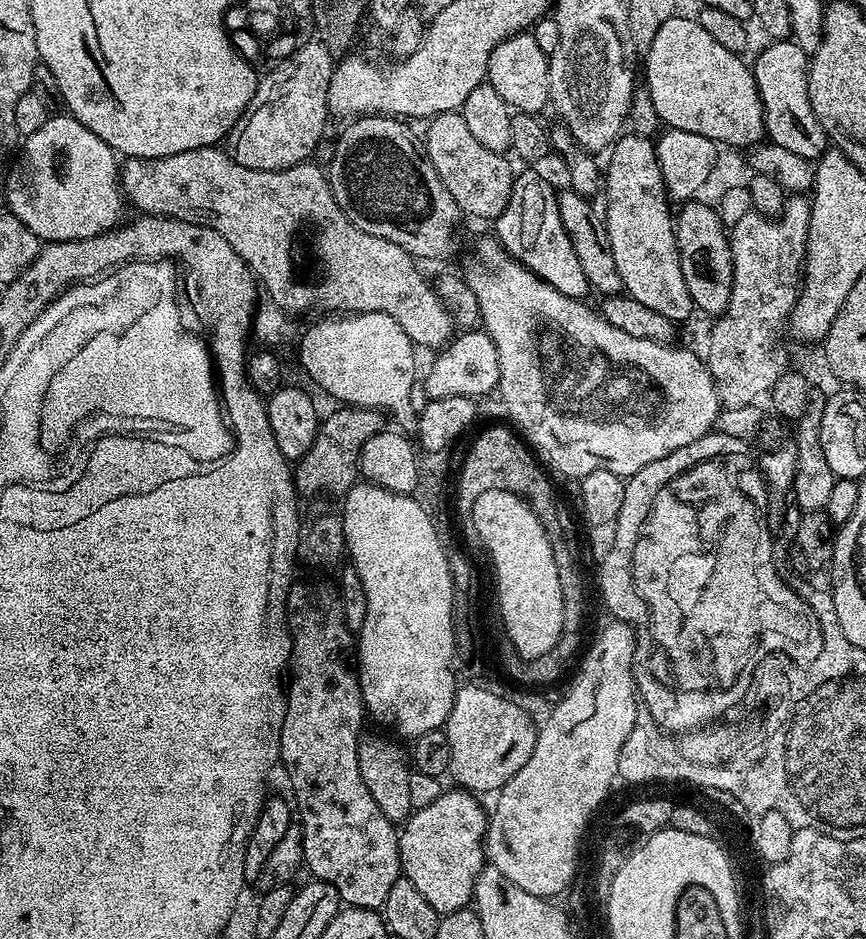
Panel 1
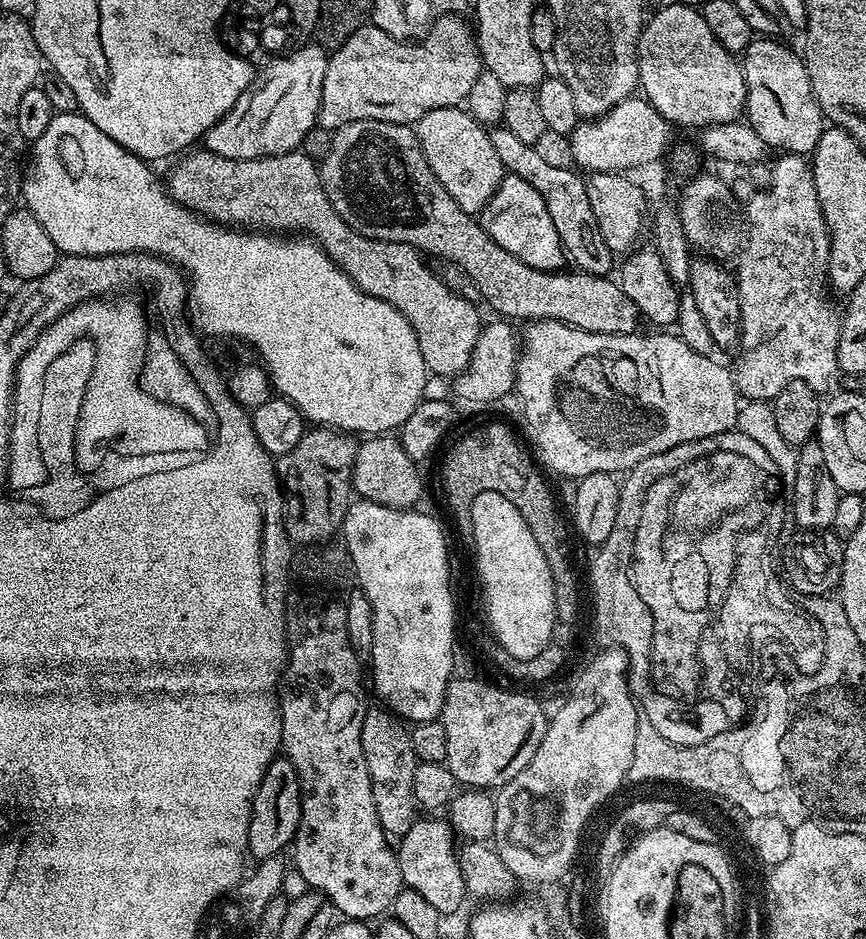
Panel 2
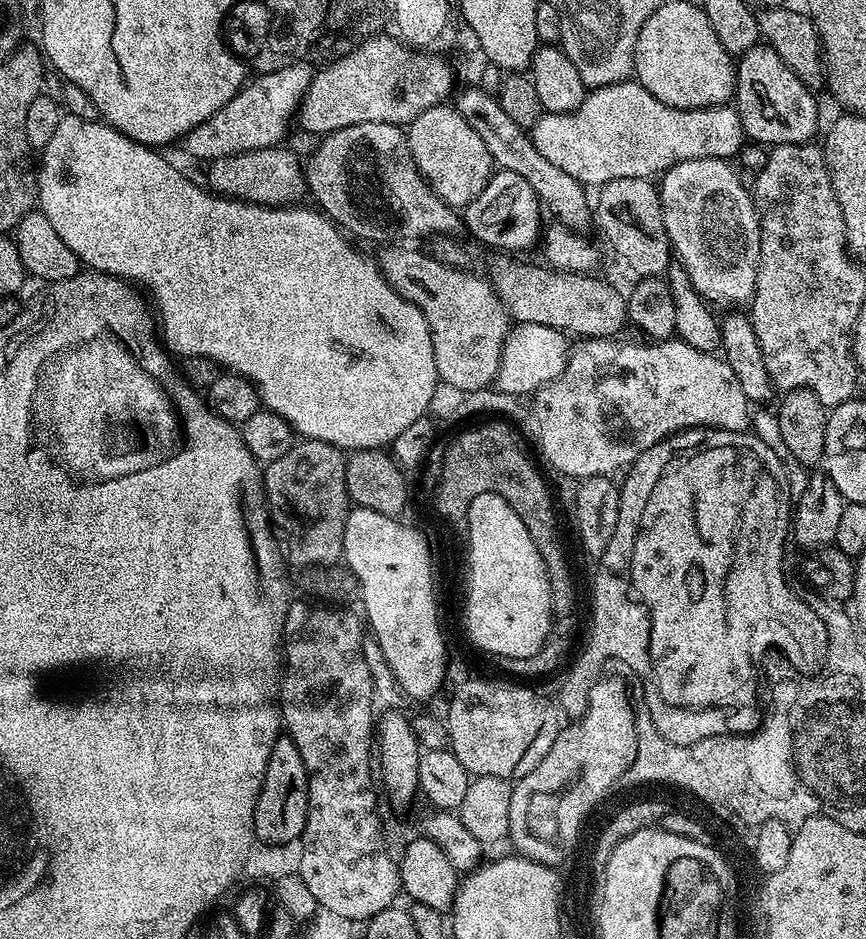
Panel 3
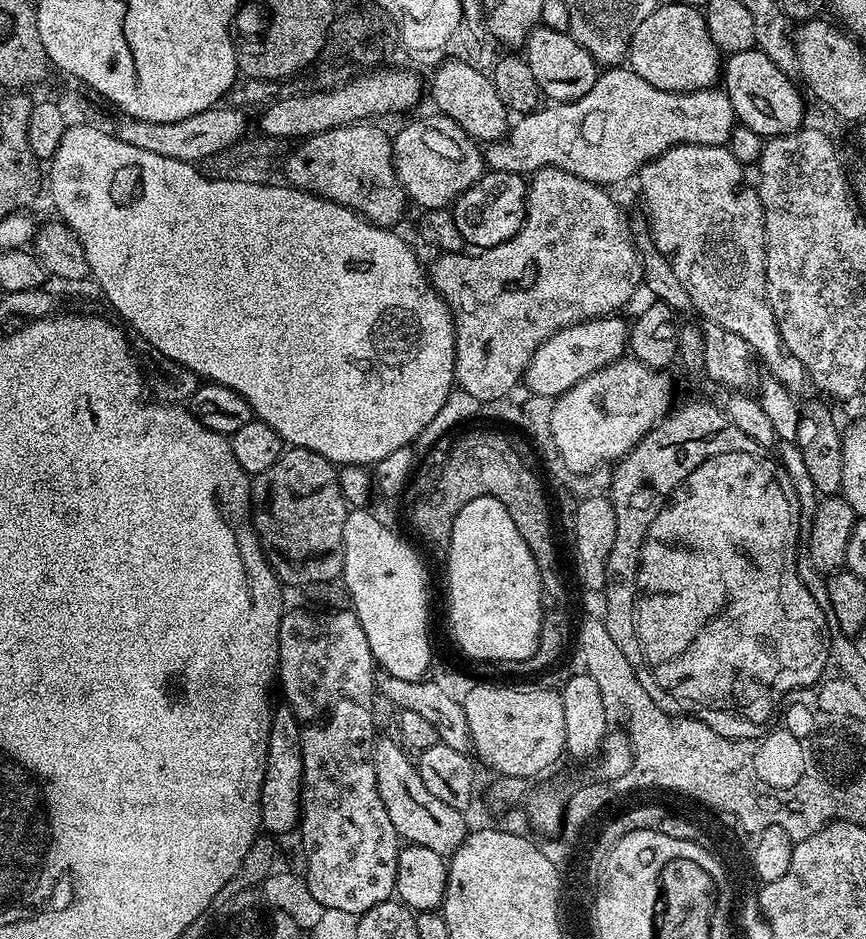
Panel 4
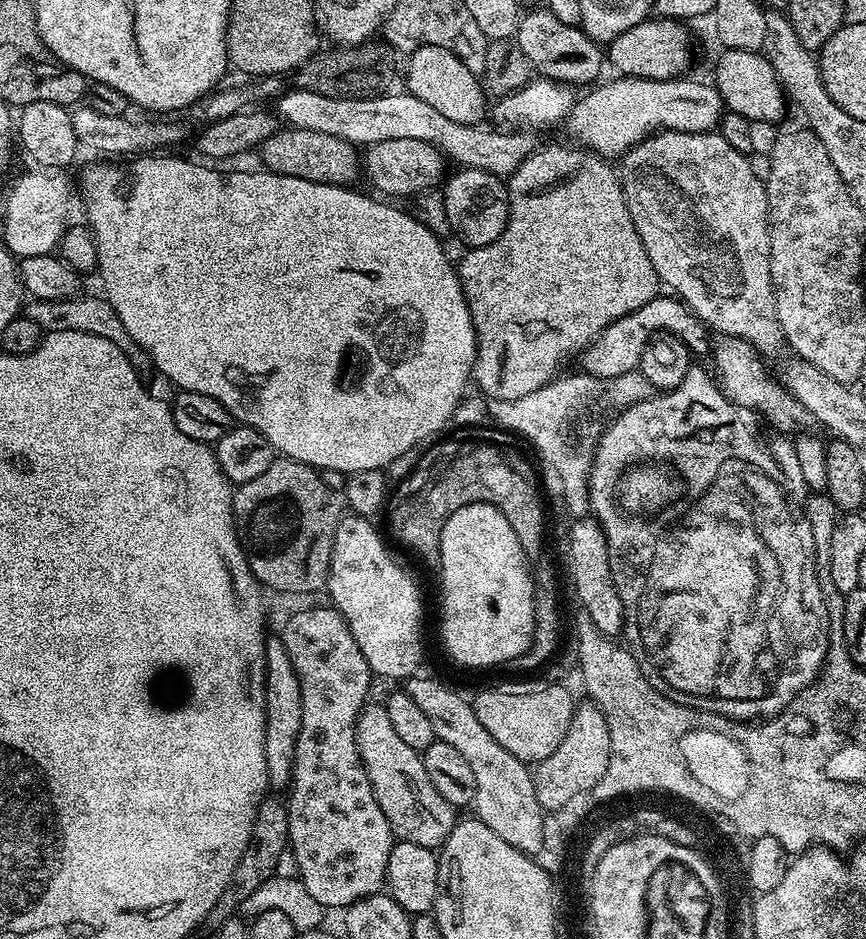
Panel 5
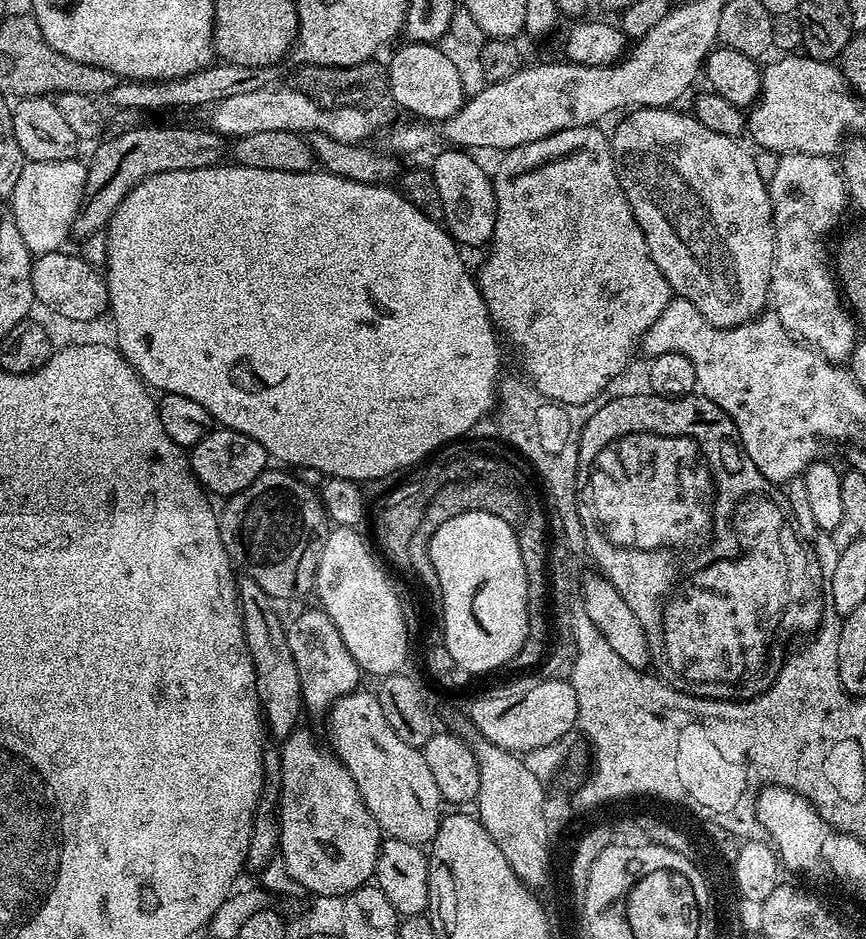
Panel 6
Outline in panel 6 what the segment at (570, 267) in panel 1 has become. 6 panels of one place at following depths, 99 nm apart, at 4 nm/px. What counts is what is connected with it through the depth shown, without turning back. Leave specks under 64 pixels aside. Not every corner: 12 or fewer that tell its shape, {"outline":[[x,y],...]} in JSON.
{"outline":[[463,149],[430,164],[442,222],[465,249],[496,221],[491,177]]}

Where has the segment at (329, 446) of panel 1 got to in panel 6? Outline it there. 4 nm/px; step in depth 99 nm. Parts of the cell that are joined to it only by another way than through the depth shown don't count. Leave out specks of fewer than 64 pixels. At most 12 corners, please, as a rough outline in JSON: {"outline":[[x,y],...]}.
{"outline":[[264,471],[223,501],[233,565],[276,602],[313,591],[330,519]]}

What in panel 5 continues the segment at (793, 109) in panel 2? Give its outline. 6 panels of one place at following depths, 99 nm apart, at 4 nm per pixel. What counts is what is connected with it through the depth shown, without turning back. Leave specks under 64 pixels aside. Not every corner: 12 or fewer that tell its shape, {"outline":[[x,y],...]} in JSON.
{"outline":[[760,52],[716,60],[724,107],[757,125],[784,116],[786,93]]}

